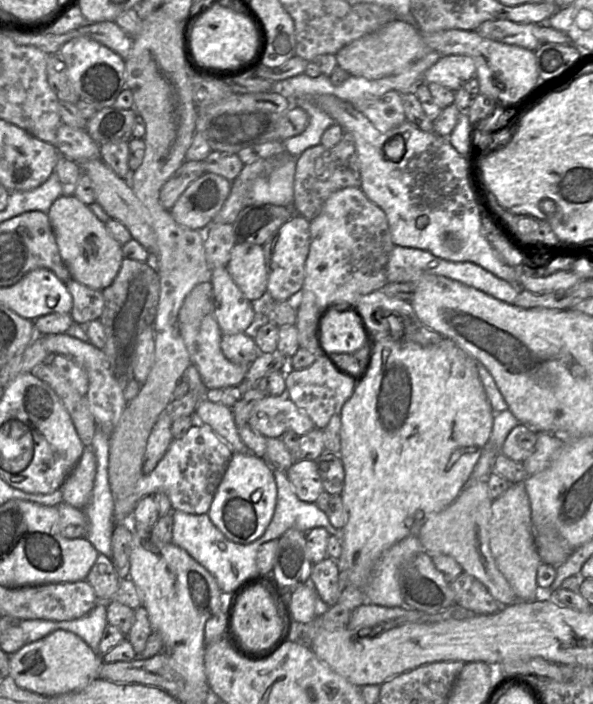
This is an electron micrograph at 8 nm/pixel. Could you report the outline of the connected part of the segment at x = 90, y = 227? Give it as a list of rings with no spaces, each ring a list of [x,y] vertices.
[[[74,195],[60,196],[51,205],[47,216],[54,233],[60,256],[69,270],[71,279],[95,290],[103,291],[117,276],[122,261],[122,246],[101,222]]]

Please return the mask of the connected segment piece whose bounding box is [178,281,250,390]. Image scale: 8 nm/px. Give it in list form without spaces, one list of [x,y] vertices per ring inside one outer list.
[[[210,281],[198,284],[186,296],[178,314],[179,332],[206,388],[217,389],[241,384],[248,372],[247,364],[229,361],[221,350],[222,332],[215,318],[213,289]]]

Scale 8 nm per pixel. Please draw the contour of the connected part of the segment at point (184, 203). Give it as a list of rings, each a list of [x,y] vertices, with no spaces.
[[[204,173],[176,201],[170,210],[173,219],[186,228],[205,231],[228,199],[231,184],[222,176]]]

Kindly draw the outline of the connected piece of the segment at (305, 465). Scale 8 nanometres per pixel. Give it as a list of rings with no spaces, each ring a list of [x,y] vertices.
[[[297,461],[286,471],[297,497],[306,503],[315,503],[324,491],[315,461]]]

